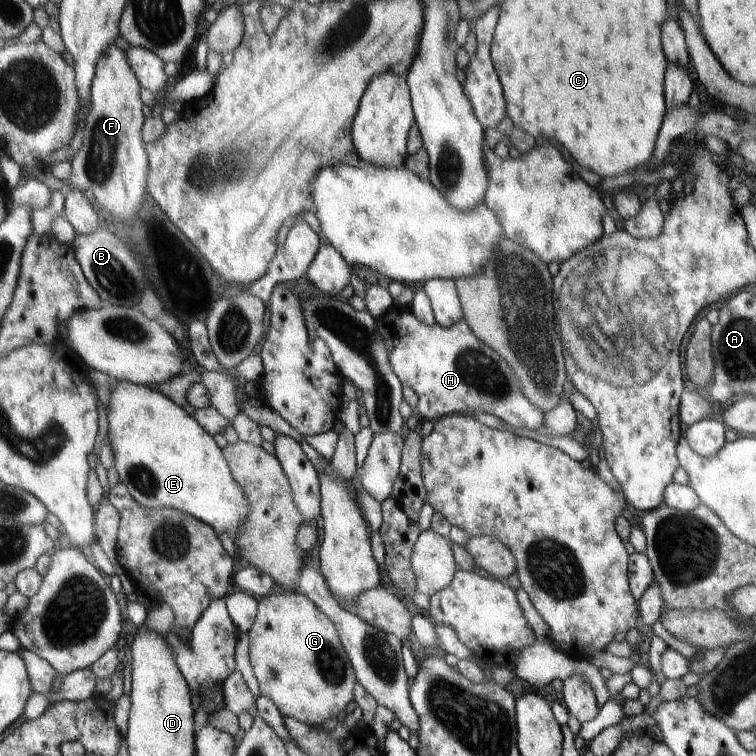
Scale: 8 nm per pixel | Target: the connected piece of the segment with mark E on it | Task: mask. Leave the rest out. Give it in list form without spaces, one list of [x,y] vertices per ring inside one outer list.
[[[118,380],[112,382],[110,392],[106,412],[106,442],[110,442],[114,452],[114,468],[118,472],[119,482],[126,486],[130,496],[146,508],[166,507],[186,512],[208,524],[216,534],[228,534],[234,541],[236,526],[246,520],[250,506],[246,494],[232,478],[223,450],[216,445],[214,437],[210,436],[192,415],[188,415],[157,388]]]

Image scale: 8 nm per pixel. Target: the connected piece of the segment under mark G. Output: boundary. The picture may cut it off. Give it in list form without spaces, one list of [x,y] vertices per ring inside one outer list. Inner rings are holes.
[[[275,592],[257,603],[257,616],[247,632],[249,658],[252,672],[258,680],[262,696],[270,698],[283,717],[290,716],[310,727],[321,727],[330,718],[336,718],[346,706],[355,700],[354,686],[357,680],[344,645],[334,624],[308,598],[298,594]]]

